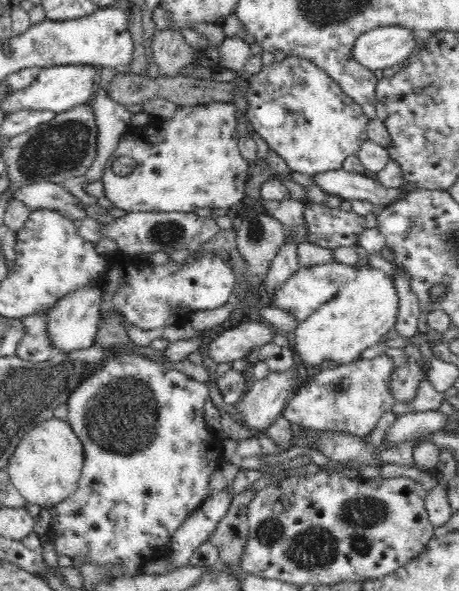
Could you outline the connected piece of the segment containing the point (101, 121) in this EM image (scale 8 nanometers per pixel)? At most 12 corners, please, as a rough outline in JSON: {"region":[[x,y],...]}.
{"region":[[100,69],[100,87],[92,103],[98,126],[97,157],[84,175],[102,179],[132,113],[108,96],[117,76]]}

